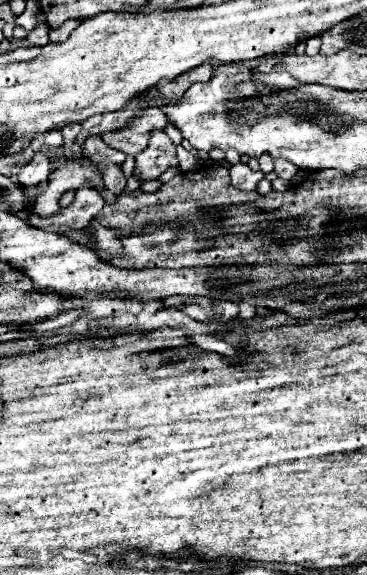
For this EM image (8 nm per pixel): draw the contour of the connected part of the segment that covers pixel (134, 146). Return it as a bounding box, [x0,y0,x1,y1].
[100,108,168,156]

